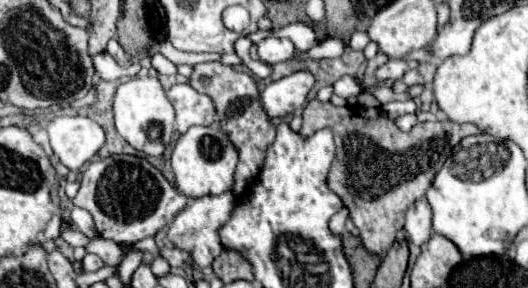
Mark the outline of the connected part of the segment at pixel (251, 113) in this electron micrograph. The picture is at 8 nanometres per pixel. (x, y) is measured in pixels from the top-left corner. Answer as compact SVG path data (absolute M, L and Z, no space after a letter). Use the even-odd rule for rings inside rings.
M205 62L205 64L193 66L189 84L197 92L207 94L213 100L219 126L225 132L225 136L231 140L231 144L237 148L239 162L235 168L235 182L233 182L231 192L235 196L241 196L245 192L245 188L251 184L251 180L259 174L259 168L261 168L263 156L265 156L265 148L269 144L273 144L273 140L275 140L275 124L267 116L267 112L261 104L261 94L257 90L257 82L249 72L241 72L241 70L235 70L233 66L223 66L219 62ZM201 74L211 78L209 86L203 86L199 82Z

